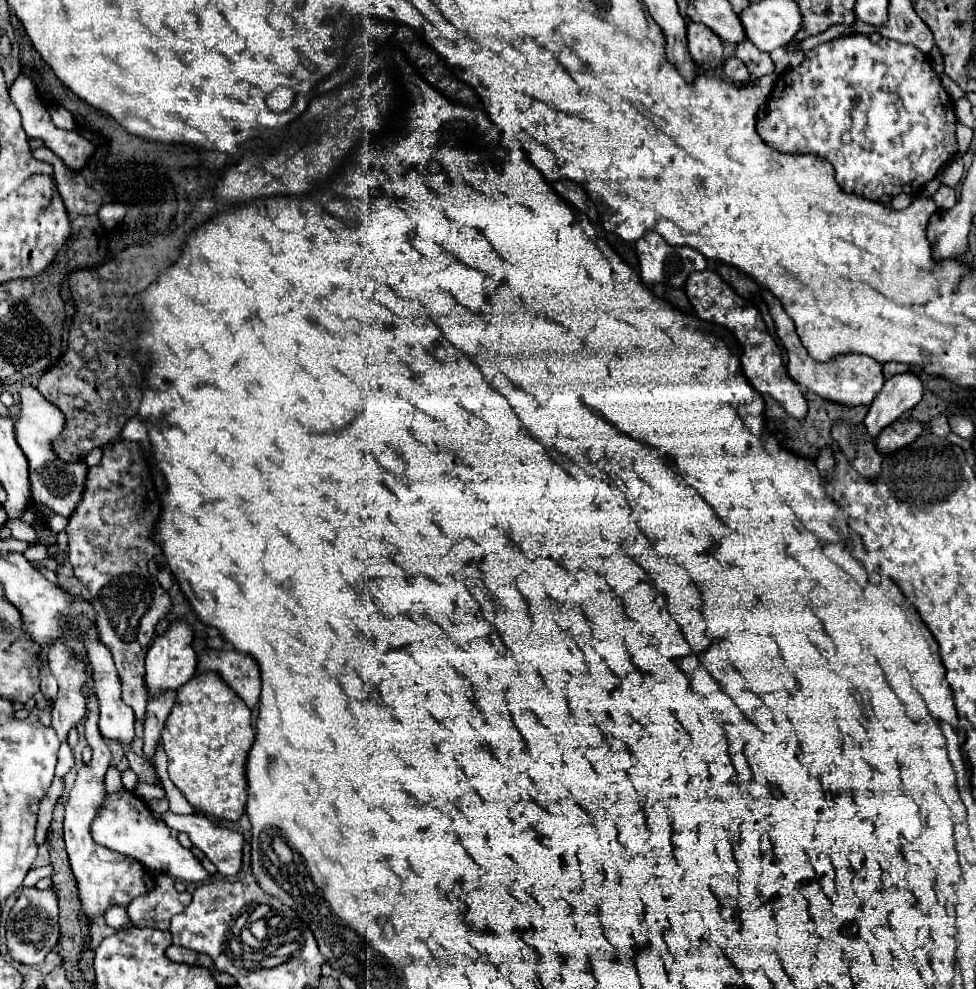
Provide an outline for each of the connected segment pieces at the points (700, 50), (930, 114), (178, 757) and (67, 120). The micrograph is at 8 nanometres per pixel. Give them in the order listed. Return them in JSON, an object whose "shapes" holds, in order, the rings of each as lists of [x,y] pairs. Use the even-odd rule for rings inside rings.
{"shapes":[[[[688,22],[688,48],[694,62],[704,70],[714,70],[722,64],[722,40],[702,24]]],[[[864,34],[840,36],[806,50],[798,68],[778,76],[766,104],[766,116],[758,122],[758,134],[770,148],[782,154],[816,154],[826,158],[836,172],[840,188],[866,200],[878,200],[882,194],[918,194],[958,154],[954,130],[952,98],[942,88],[928,54],[912,44],[886,38],[872,44]]],[[[196,674],[182,690],[176,694],[176,704],[166,720],[164,732],[162,732],[162,746],[168,756],[168,776],[174,782],[174,786],[184,794],[188,804],[194,808],[194,812],[200,814],[212,814],[216,818],[224,818],[228,822],[236,822],[244,814],[244,802],[246,802],[246,756],[254,742],[254,730],[250,724],[250,708],[244,706],[244,702],[214,674]]],[[[52,108],[50,110],[50,116],[52,116],[52,120],[54,120],[54,124],[58,126],[58,128],[64,128],[64,130],[74,130],[74,118],[72,118],[72,114],[66,110],[66,108]]]]}

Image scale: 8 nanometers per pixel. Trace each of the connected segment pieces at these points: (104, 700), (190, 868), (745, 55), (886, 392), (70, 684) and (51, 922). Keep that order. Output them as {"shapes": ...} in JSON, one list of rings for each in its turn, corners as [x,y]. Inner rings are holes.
{"shapes":[[[[80,616],[80,622],[78,622],[78,630],[84,638],[84,644],[86,644],[86,650],[88,650],[88,660],[90,660],[90,666],[92,666],[92,678],[94,678],[94,692],[96,692],[96,698],[98,698],[98,706],[100,706],[100,722],[98,722],[98,728],[102,732],[104,738],[110,738],[110,740],[118,740],[122,744],[130,744],[132,738],[134,738],[134,712],[130,710],[130,706],[126,706],[122,702],[122,696],[120,696],[120,676],[116,672],[116,666],[114,666],[114,658],[110,654],[110,650],[100,642],[100,634],[94,626],[94,622],[88,618],[88,616]]],[[[124,788],[104,798],[96,818],[92,820],[90,834],[100,846],[106,846],[108,850],[122,852],[124,856],[136,858],[148,870],[170,874],[174,878],[188,880],[188,882],[208,880],[208,872],[202,868],[200,860],[190,850],[180,846],[178,834],[174,834],[174,830],[170,830],[168,826],[162,826],[162,820],[156,820],[150,808],[138,796],[134,796]]],[[[744,40],[736,46],[736,56],[746,64],[750,76],[760,78],[760,76],[774,72],[774,62],[772,62],[770,54],[758,50],[750,40]]],[[[914,372],[896,374],[890,380],[886,380],[884,388],[880,390],[880,396],[874,398],[870,412],[864,418],[864,426],[868,426],[866,430],[870,432],[870,436],[878,436],[880,430],[890,426],[890,422],[910,412],[920,402],[922,394],[922,378]]],[[[50,642],[48,664],[60,688],[52,706],[52,728],[58,738],[64,740],[86,712],[86,698],[82,694],[82,686],[88,680],[86,666],[76,658],[74,650],[62,642]]],[[[22,888],[14,908],[6,920],[6,946],[8,954],[20,964],[40,964],[52,946],[60,938],[58,926],[58,898],[54,890],[38,890],[38,888]]]]}

